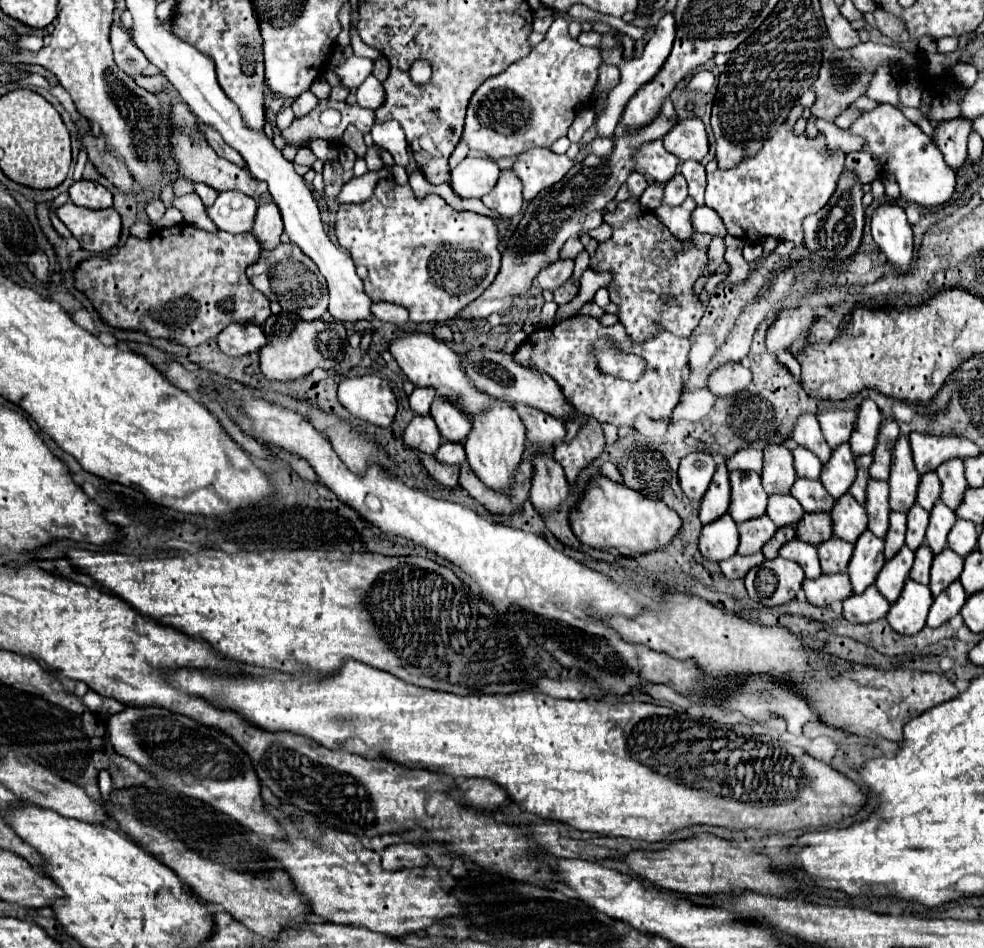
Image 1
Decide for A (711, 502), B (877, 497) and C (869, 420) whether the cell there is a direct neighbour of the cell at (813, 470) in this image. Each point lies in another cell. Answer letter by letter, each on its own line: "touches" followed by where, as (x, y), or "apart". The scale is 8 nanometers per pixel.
A: apart
B: apart
C: apart

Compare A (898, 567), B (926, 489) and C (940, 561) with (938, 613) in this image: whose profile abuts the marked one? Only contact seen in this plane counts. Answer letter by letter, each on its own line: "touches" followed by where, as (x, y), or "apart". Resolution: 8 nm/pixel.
A: apart
B: apart
C: touches (946, 588)

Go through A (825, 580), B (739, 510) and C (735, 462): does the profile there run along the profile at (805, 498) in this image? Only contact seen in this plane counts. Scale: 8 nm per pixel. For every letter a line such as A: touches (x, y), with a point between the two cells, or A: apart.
A: apart
B: apart
C: apart

